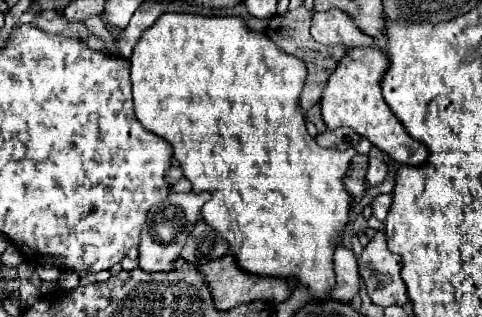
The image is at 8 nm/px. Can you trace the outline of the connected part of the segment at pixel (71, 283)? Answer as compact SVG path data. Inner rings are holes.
M68 270L68 272L62 272L60 274L60 282L58 284L60 284L62 290L74 290L78 286L78 280L80 280L78 274L74 274L74 272Z

